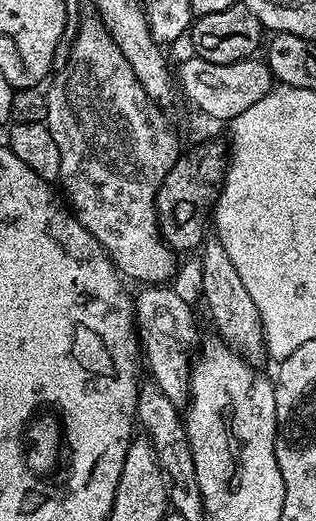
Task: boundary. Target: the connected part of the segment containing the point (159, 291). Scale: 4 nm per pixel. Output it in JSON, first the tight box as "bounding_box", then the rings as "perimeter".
{"bounding_box":[135,286,200,408],"perimeter":[[[143,286],[135,294],[136,332],[142,353],[150,369],[149,376],[174,406],[183,408],[189,402],[189,379],[194,353],[200,341],[198,325],[191,307],[169,286]]]}

